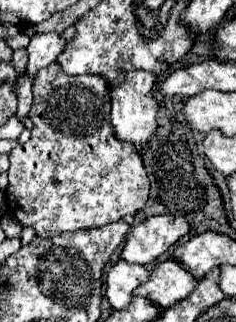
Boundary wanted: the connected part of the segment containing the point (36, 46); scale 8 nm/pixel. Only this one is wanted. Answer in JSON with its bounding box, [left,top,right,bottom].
[26,33,66,77]

